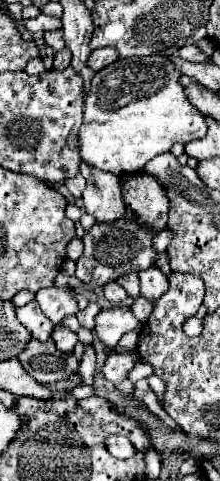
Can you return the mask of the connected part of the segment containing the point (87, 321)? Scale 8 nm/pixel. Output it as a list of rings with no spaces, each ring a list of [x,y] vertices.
[[[90,302],[86,310],[80,310],[80,312],[76,314],[76,318],[78,318],[80,326],[84,326],[84,328],[92,330],[92,328],[94,328],[94,316],[96,316],[100,310],[102,310],[102,308],[100,308],[98,304],[94,304],[94,302]]]

